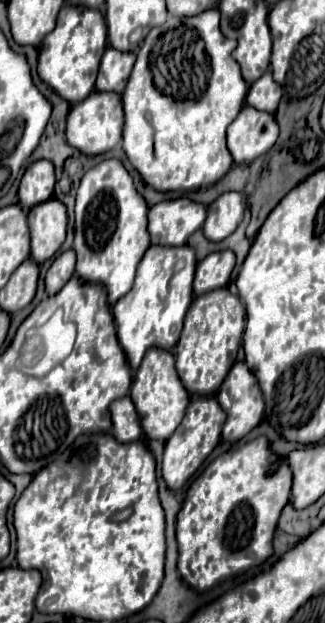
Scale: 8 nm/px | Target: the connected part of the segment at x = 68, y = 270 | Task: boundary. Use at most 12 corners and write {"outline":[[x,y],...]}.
{"outline":[[72,248],[46,272],[46,294],[56,294],[74,274]]}

